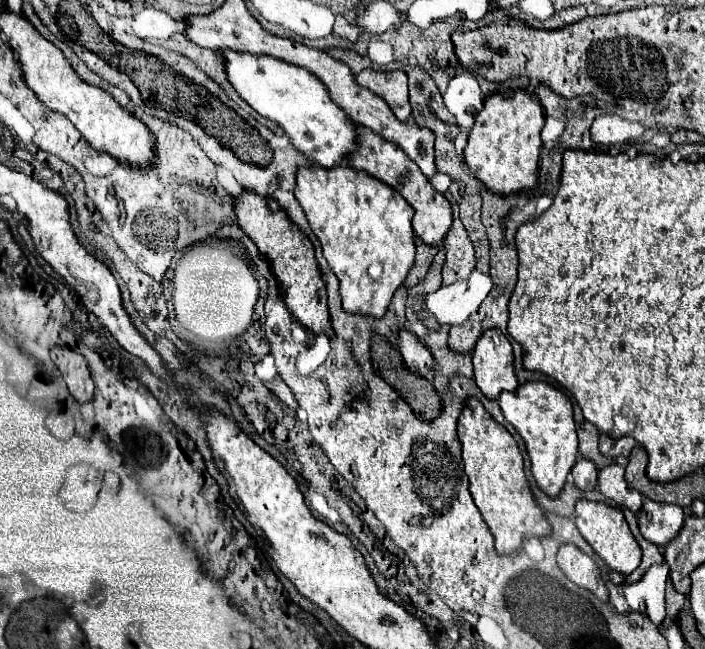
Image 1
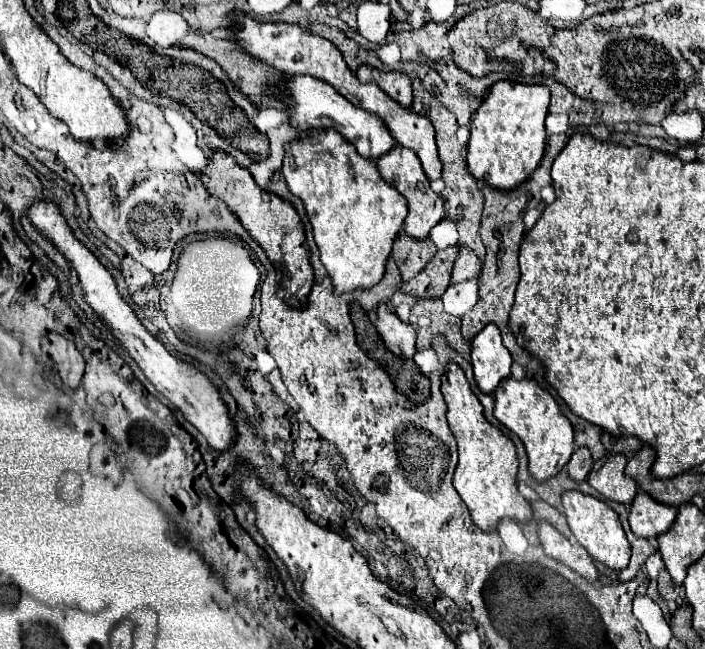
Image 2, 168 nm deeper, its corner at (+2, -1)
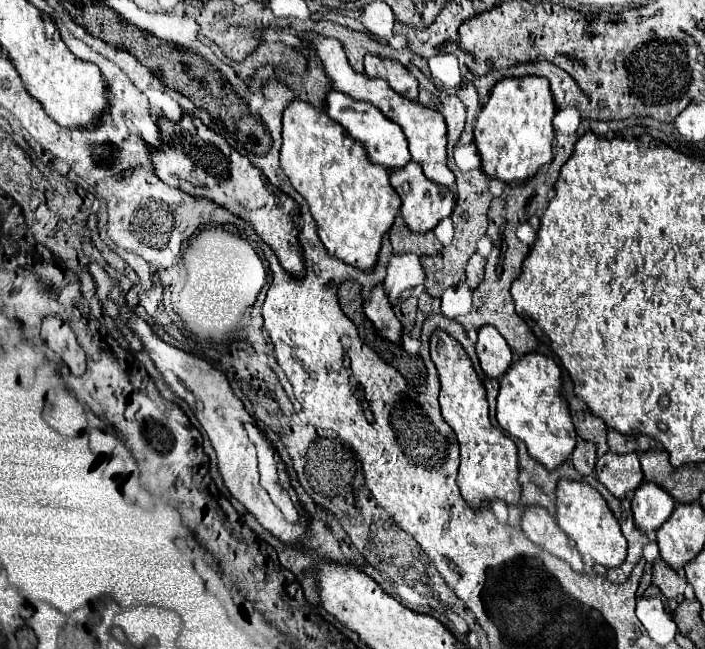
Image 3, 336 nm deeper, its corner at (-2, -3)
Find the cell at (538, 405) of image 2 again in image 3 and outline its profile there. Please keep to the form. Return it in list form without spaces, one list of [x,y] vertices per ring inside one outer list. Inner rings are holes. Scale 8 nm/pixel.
[[[531,353],[531,355],[523,355],[523,359],[517,359],[511,363],[511,367],[507,369],[507,373],[499,379],[501,389],[497,395],[497,423],[513,437],[521,439],[527,445],[529,455],[545,465],[549,471],[559,467],[573,451],[575,443],[577,443],[577,433],[575,427],[571,423],[571,415],[569,415],[569,405],[561,395],[561,369],[557,367],[557,363],[551,357],[539,355],[539,353]]]

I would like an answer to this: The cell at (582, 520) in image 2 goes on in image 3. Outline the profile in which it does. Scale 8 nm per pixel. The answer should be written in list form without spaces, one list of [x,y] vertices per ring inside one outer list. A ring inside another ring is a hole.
[[[559,479],[555,493],[557,493],[555,501],[557,525],[569,539],[575,541],[577,551],[583,557],[591,557],[593,563],[599,563],[607,569],[619,567],[627,557],[627,541],[621,533],[617,519],[611,515],[611,509],[607,507],[605,499],[591,485],[569,479]]]

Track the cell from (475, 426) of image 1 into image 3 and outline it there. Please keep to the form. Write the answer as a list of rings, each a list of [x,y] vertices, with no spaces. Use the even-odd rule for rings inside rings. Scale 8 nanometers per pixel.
[[[435,329],[431,333],[429,353],[431,353],[431,361],[437,367],[439,383],[441,383],[441,393],[439,393],[441,415],[455,431],[461,449],[461,465],[457,475],[457,485],[461,489],[461,495],[473,509],[481,507],[483,503],[489,503],[491,499],[501,499],[505,503],[515,505],[521,495],[521,487],[517,481],[519,475],[517,447],[507,435],[503,435],[499,429],[491,425],[485,387],[477,377],[469,355],[465,353],[459,341],[455,341],[451,335],[447,335],[441,329]]]

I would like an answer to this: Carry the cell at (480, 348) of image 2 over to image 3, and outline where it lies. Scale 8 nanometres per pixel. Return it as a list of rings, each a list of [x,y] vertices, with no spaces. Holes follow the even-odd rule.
[[[481,327],[477,335],[477,357],[481,369],[487,377],[501,377],[513,361],[507,341],[499,335],[499,331],[495,331],[495,327]]]

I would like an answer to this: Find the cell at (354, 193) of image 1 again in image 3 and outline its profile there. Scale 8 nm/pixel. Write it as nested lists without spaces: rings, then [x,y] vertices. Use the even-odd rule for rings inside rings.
[[[293,99],[285,107],[281,139],[281,167],[289,177],[291,185],[297,189],[297,193],[301,193],[307,199],[313,219],[317,223],[319,239],[323,241],[329,255],[343,259],[345,263],[363,271],[375,267],[381,239],[391,229],[391,223],[399,213],[399,195],[389,185],[387,169],[371,163],[371,159],[367,159],[367,151],[363,149],[363,145],[357,139],[351,139],[351,135],[347,135],[347,131],[339,123],[335,123],[323,109],[317,109],[301,99]]]

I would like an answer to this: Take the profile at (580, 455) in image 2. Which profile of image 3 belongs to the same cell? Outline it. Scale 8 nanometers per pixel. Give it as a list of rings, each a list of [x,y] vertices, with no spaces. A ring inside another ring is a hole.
[[[579,439],[573,453],[571,453],[571,461],[573,467],[581,473],[581,475],[591,475],[595,471],[595,461],[597,461],[597,453],[595,453],[595,445],[589,441]]]

